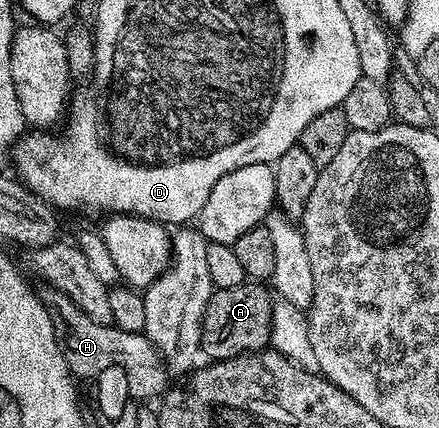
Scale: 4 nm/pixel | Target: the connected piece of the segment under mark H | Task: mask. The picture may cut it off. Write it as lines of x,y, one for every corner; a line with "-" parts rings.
46,290
41,293
41,298
46,303
46,309
52,318
54,333
58,339
58,345
62,348
64,362
68,362
70,367
71,376
96,378
104,370
119,368
128,378
130,392
139,402
157,401
167,391
166,361
142,332
125,332
115,327
113,323
96,322
91,316
81,312
68,297
60,292

